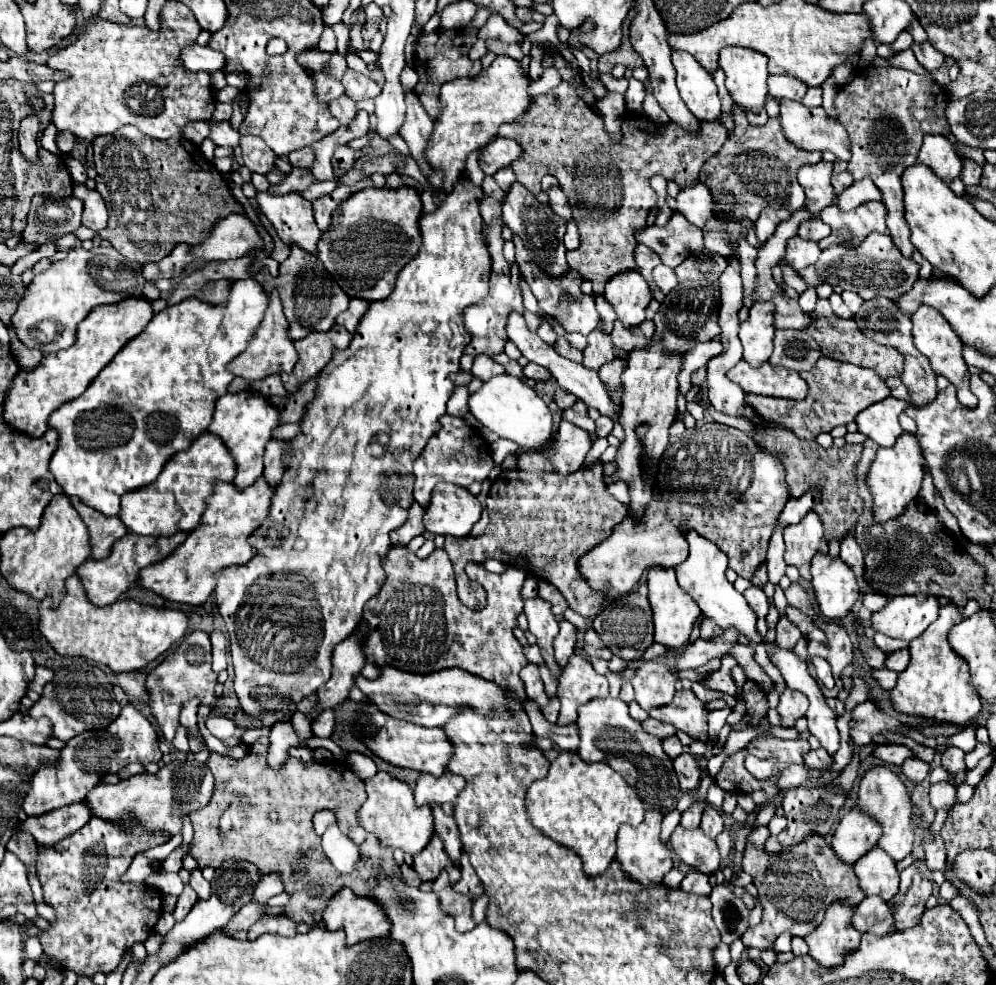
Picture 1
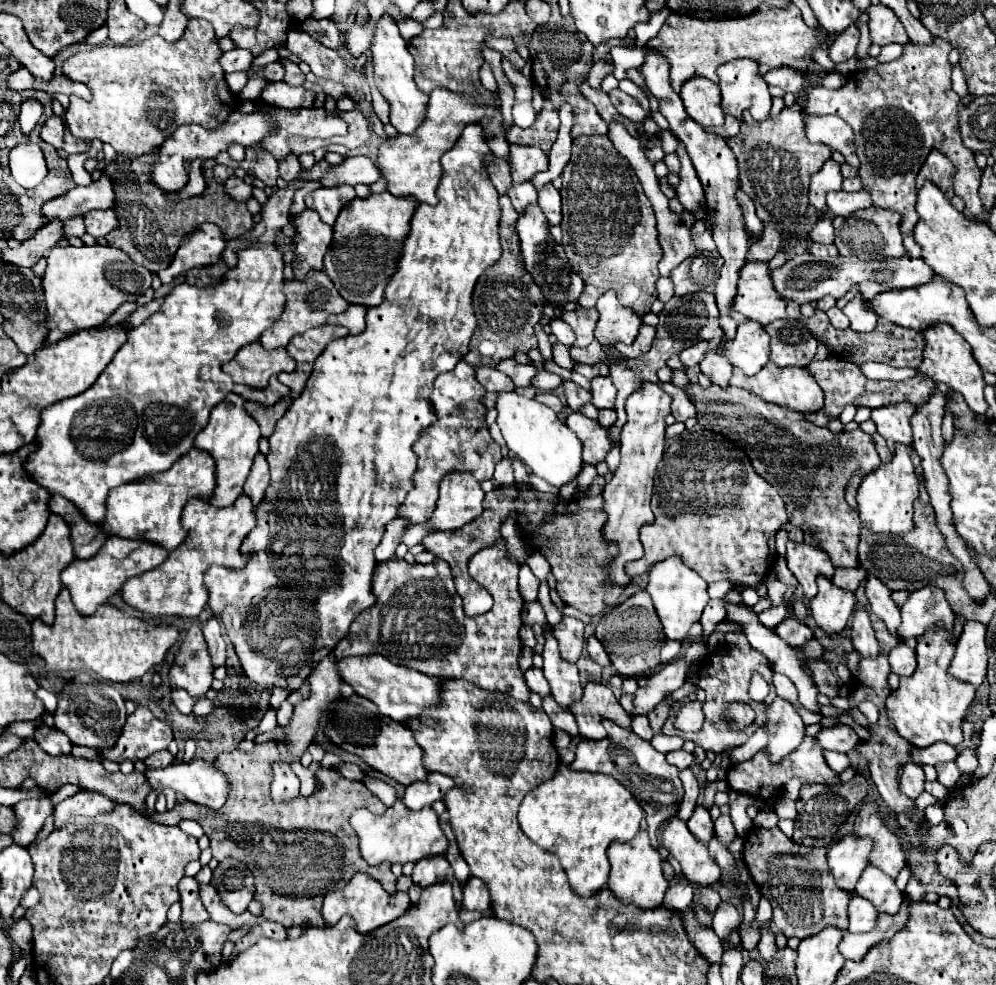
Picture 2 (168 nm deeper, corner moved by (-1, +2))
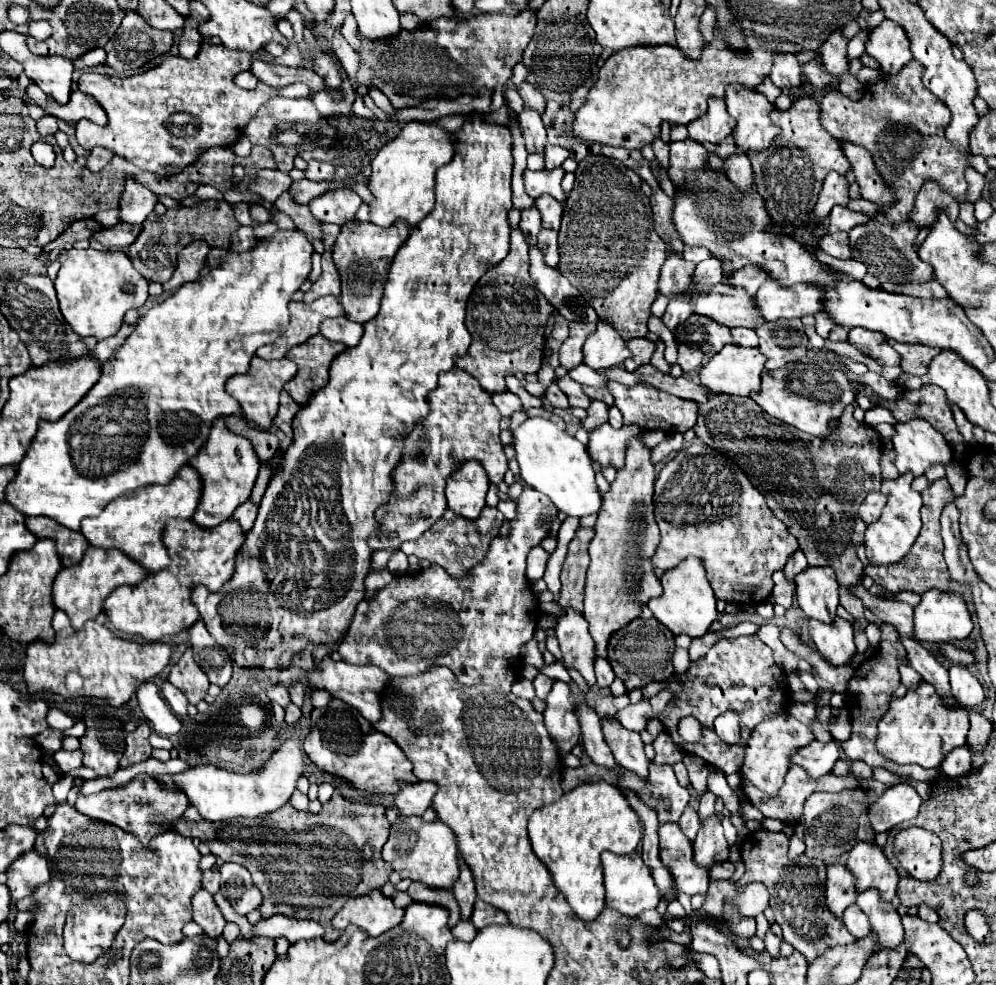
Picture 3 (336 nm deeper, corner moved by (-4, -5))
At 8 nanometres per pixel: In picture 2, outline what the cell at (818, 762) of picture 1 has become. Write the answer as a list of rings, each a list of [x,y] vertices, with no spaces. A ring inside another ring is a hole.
[[[824,752],[826,762],[830,764],[830,768],[834,772],[844,772],[846,768],[850,768],[850,760],[846,754],[838,754],[838,752]]]

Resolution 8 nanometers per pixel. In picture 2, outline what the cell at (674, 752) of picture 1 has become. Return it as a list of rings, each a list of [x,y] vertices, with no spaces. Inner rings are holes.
[[[680,748],[680,750],[668,752],[668,754],[666,754],[666,760],[668,760],[670,764],[678,766],[678,768],[688,768],[688,766],[692,766],[692,762],[694,762],[694,754]]]

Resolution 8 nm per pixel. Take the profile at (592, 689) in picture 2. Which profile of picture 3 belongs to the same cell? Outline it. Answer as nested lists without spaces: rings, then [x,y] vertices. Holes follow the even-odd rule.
[[[603,719],[601,725],[603,725],[605,743],[611,747],[615,761],[627,771],[633,771],[639,779],[647,779],[651,761],[645,757],[639,733],[623,729],[615,719]]]

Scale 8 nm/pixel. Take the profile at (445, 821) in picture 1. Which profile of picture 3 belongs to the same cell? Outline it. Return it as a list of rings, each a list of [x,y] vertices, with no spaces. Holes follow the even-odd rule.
[[[459,859],[459,867],[461,867],[461,875],[453,887],[453,893],[455,893],[455,899],[461,907],[461,919],[467,921],[471,917],[473,903],[475,903],[477,895],[475,895],[475,883],[473,883],[471,869],[467,867],[467,863],[463,859]]]

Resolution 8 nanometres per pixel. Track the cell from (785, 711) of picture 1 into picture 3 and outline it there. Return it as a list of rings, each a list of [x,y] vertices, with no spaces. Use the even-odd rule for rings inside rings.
[[[789,713],[775,715],[773,719],[767,719],[759,727],[755,727],[749,741],[745,743],[745,761],[741,767],[741,775],[747,781],[751,781],[757,789],[775,797],[783,785],[783,777],[787,775],[787,771],[791,767],[791,763],[789,763],[791,753],[799,747],[805,747],[813,739],[815,737],[813,737],[811,729],[807,725],[799,723],[797,719],[793,719]]]

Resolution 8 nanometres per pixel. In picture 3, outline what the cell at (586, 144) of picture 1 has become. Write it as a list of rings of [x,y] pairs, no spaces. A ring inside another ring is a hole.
[[[601,155],[585,157],[565,203],[559,255],[557,269],[579,289],[601,321],[613,321],[627,341],[645,337],[651,305],[659,293],[659,271],[669,251],[653,229],[649,197],[641,191],[639,175]]]

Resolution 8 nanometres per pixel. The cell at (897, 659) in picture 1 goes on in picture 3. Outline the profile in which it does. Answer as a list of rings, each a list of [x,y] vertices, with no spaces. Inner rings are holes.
[[[901,665],[901,667],[899,667],[899,673],[901,673],[901,683],[903,683],[907,689],[915,691],[915,689],[919,687],[919,683],[921,683],[921,675],[919,675],[913,667],[909,667],[909,665]]]

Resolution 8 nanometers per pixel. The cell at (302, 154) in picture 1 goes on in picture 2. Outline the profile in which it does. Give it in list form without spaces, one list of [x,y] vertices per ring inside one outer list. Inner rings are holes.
[[[290,154],[290,156],[286,156],[284,160],[280,160],[280,176],[282,176],[286,182],[294,180],[294,178],[298,176],[298,172],[300,172],[300,160],[298,160],[296,154]]]

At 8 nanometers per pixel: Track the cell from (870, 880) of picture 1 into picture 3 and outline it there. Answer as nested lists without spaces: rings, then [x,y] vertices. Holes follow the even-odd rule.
[[[865,891],[857,897],[857,905],[869,917],[871,933],[877,937],[879,949],[895,949],[903,943],[903,925],[899,913],[895,913],[891,903],[879,899],[879,893]]]

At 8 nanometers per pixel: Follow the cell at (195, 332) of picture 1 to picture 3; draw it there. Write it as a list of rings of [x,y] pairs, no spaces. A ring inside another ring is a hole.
[[[291,229],[291,231],[277,231],[267,239],[257,241],[257,245],[247,251],[247,253],[225,253],[219,267],[211,269],[207,275],[199,277],[199,281],[193,283],[185,283],[183,287],[179,287],[171,297],[167,297],[165,301],[153,305],[145,315],[139,317],[139,323],[135,327],[135,331],[125,339],[125,343],[115,351],[115,355],[105,361],[101,365],[101,377],[97,379],[97,383],[93,385],[93,389],[89,389],[89,393],[83,397],[83,401],[79,401],[71,411],[67,411],[59,421],[51,423],[51,421],[41,421],[39,423],[39,431],[31,443],[31,447],[27,449],[23,461],[17,465],[17,475],[15,479],[7,485],[5,489],[5,503],[9,503],[11,507],[15,507],[19,513],[27,515],[27,517],[49,517],[53,521],[57,521],[63,527],[75,529],[79,531],[79,523],[85,517],[95,517],[103,511],[103,507],[117,499],[123,493],[129,493],[133,489],[139,487],[147,487],[147,485],[161,485],[161,483],[169,483],[177,471],[187,465],[187,461],[199,453],[199,449],[203,447],[203,443],[207,441],[209,429],[213,419],[217,417],[229,417],[235,415],[239,411],[239,403],[225,391],[225,383],[229,377],[233,375],[245,375],[249,371],[249,363],[255,355],[255,351],[261,345],[269,345],[275,343],[275,339],[279,335],[283,335],[283,331],[287,329],[289,323],[289,309],[287,303],[291,301],[291,295],[301,287],[301,283],[307,279],[309,271],[311,271],[311,255],[313,255],[313,245],[307,239],[305,233],[301,233],[299,229]]]

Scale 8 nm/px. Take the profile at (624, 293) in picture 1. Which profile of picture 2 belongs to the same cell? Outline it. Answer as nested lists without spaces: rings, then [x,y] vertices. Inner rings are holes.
[[[606,292],[598,304],[596,310],[600,312],[600,320],[596,326],[596,340],[600,344],[612,344],[622,340],[624,344],[632,344],[638,328],[642,326],[642,318],[632,312],[632,308],[624,308],[616,296],[616,292]]]

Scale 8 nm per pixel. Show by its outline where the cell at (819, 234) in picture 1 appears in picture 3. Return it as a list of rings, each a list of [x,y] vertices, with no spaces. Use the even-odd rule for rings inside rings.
[[[847,233],[825,235],[819,241],[819,249],[823,249],[825,253],[829,253],[837,259],[851,259],[851,247],[849,247],[849,235]]]

